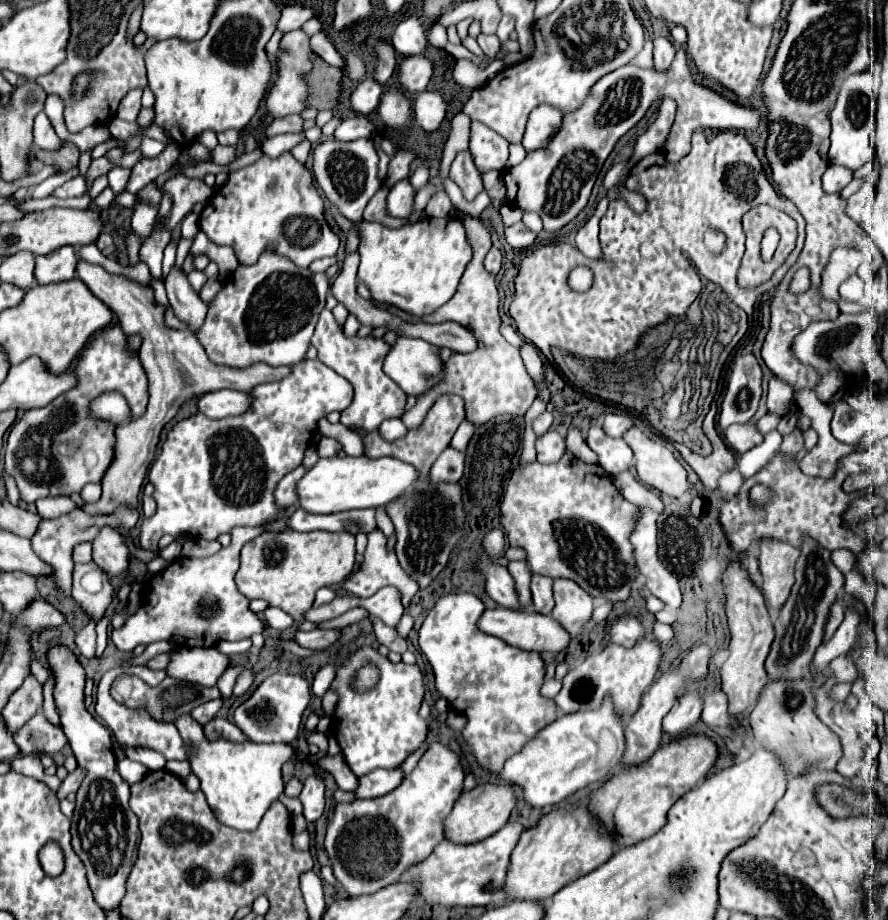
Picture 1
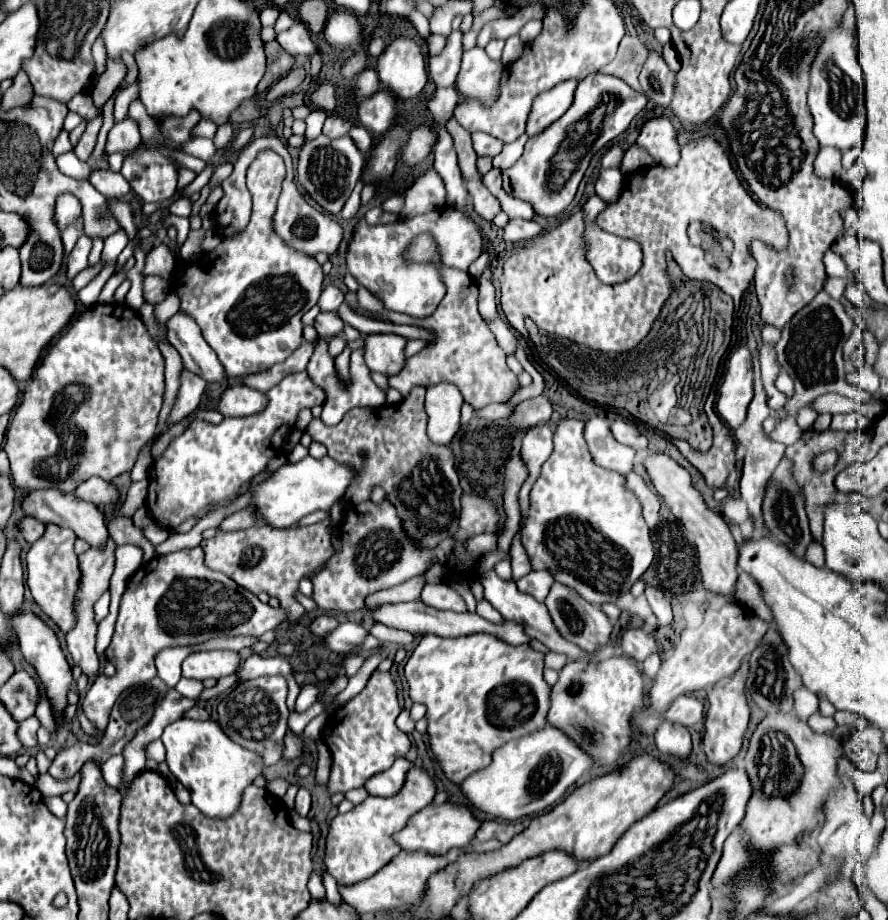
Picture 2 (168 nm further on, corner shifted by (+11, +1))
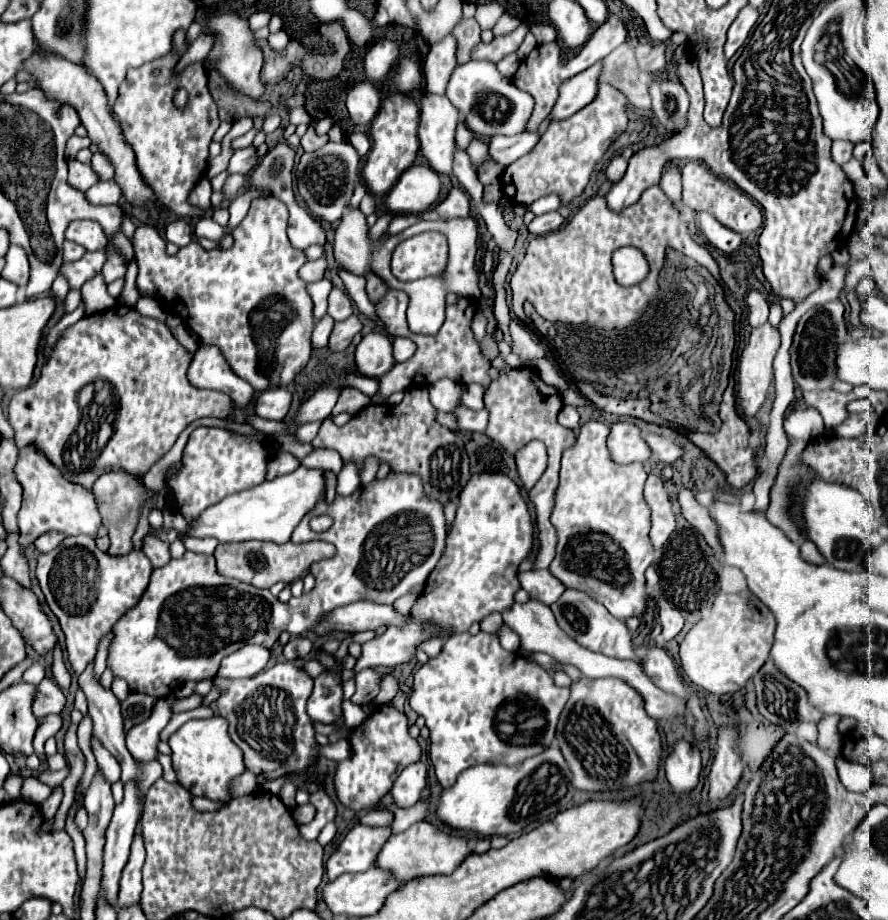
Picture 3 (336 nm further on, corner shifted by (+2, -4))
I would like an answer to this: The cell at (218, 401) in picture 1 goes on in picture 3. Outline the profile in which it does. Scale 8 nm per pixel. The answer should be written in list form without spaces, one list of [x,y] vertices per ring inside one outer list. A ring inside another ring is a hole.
[[[273,388],[269,392],[257,394],[253,400],[253,412],[259,418],[267,420],[283,420],[291,406],[291,392],[287,388]]]

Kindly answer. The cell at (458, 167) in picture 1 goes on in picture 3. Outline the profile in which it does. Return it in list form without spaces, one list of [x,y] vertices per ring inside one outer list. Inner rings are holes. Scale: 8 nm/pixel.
[[[425,94],[421,100],[421,122],[419,140],[421,152],[429,160],[435,172],[453,176],[453,150],[455,150],[455,128],[461,120],[461,112],[453,108],[447,96]]]

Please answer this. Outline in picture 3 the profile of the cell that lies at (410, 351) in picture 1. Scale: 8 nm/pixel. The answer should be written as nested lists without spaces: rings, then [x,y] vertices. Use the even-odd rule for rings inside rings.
[[[371,332],[363,336],[355,350],[355,366],[363,376],[381,378],[393,368],[393,342],[385,332]]]

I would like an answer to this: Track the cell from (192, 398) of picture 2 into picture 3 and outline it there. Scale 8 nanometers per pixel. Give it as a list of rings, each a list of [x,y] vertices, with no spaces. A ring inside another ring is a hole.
[[[117,304],[105,312],[81,318],[63,330],[41,370],[41,378],[19,390],[9,404],[9,424],[15,430],[17,448],[35,446],[59,468],[65,480],[81,484],[83,488],[91,488],[105,472],[123,470],[133,476],[147,474],[193,420],[229,416],[233,402],[227,394],[199,390],[189,384],[187,368],[191,358],[191,352],[171,336],[165,324],[141,316],[133,306]]]

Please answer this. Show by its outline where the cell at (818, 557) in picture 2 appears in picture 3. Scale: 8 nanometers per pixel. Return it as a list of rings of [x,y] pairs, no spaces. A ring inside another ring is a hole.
[[[805,540],[801,544],[801,556],[811,564],[825,564],[825,558],[821,556],[821,552],[817,552],[817,546],[811,540]]]

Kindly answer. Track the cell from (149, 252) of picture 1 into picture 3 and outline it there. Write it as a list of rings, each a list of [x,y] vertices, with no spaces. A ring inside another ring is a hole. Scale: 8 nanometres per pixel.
[[[175,32],[171,54],[143,64],[131,70],[119,86],[119,96],[113,106],[125,140],[133,146],[137,166],[143,180],[153,188],[153,194],[161,204],[169,204],[169,210],[181,218],[199,216],[201,210],[189,206],[187,196],[199,178],[207,172],[207,154],[215,128],[219,126],[217,106],[207,88],[207,70],[201,62],[191,64],[183,74],[173,76],[173,66],[187,50],[185,32]],[[177,88],[189,90],[189,106],[179,110],[173,106],[173,92]]]

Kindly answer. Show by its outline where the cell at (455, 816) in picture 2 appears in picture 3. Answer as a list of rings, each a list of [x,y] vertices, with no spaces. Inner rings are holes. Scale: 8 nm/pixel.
[[[417,822],[409,830],[393,834],[385,842],[385,846],[377,858],[377,866],[391,870],[399,880],[411,880],[411,878],[419,878],[419,876],[451,874],[461,864],[461,860],[465,860],[467,854],[469,854],[467,836],[447,834],[431,822]]]

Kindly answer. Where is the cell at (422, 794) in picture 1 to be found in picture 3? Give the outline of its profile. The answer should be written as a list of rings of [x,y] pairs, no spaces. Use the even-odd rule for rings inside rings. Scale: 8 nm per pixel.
[[[355,824],[339,848],[329,856],[325,870],[329,880],[341,874],[365,872],[377,866],[377,856],[391,836],[391,826],[365,826]]]

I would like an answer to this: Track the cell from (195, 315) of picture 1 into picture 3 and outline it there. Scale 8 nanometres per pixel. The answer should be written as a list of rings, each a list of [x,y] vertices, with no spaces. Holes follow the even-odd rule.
[[[199,344],[193,362],[189,366],[187,378],[193,386],[197,388],[209,388],[209,390],[219,390],[231,396],[231,400],[237,406],[245,406],[253,398],[253,388],[245,384],[231,368],[225,364],[225,358],[217,348],[209,344]]]

